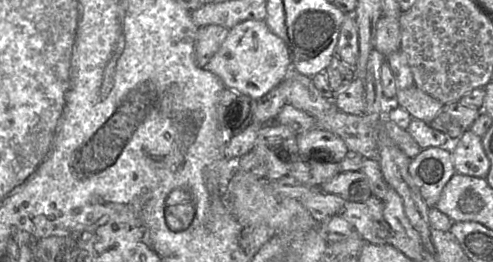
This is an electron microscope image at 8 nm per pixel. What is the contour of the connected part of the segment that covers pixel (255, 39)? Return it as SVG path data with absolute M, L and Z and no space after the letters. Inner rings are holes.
M250 20L229 30L221 47L204 69L217 75L227 89L259 99L288 76L292 70L292 57L287 44L269 29L265 20Z

